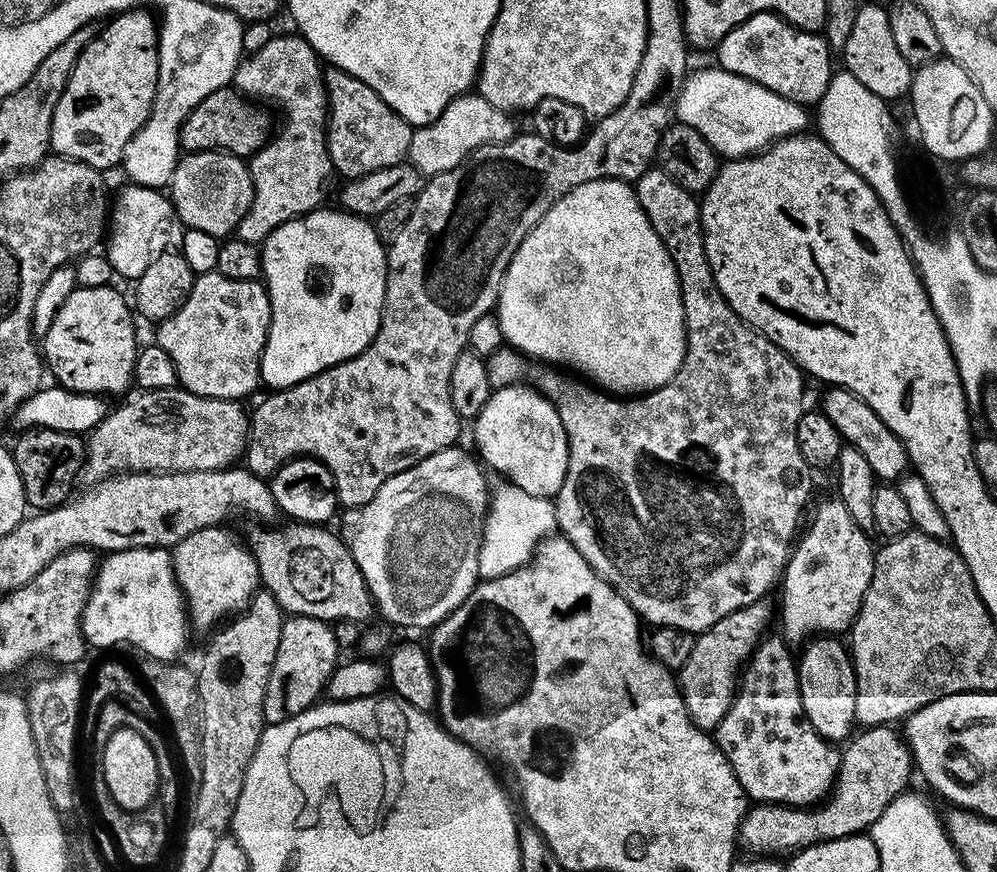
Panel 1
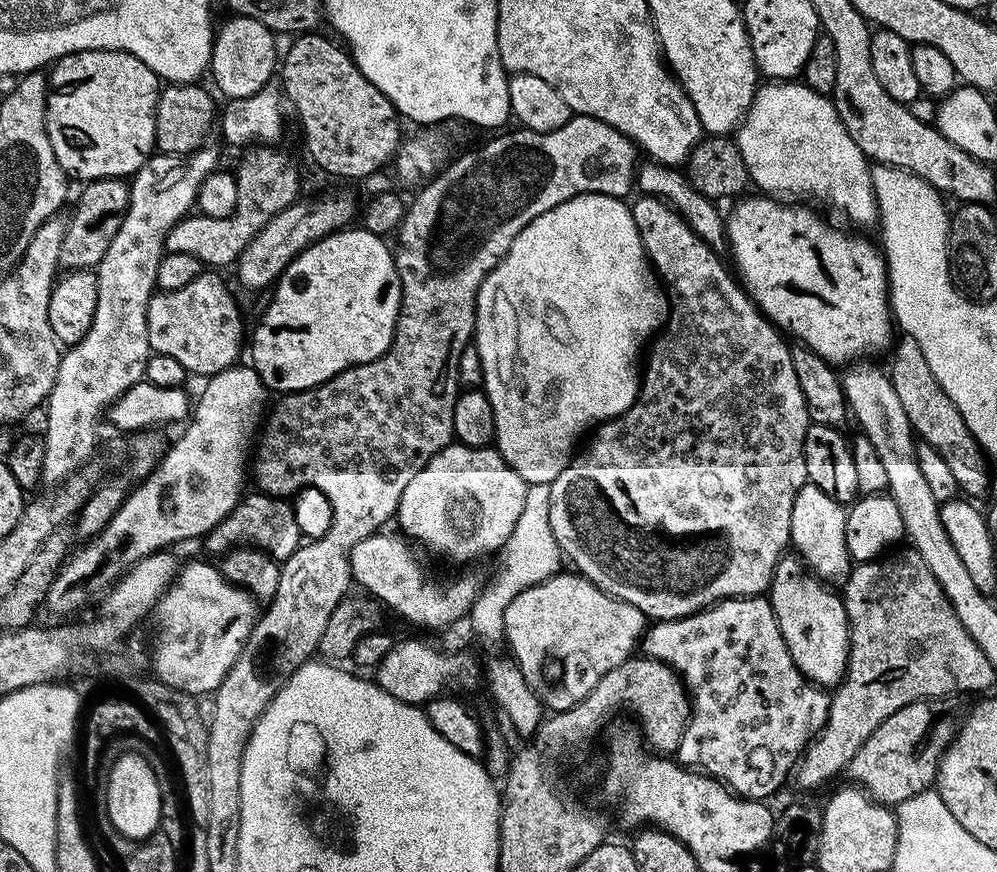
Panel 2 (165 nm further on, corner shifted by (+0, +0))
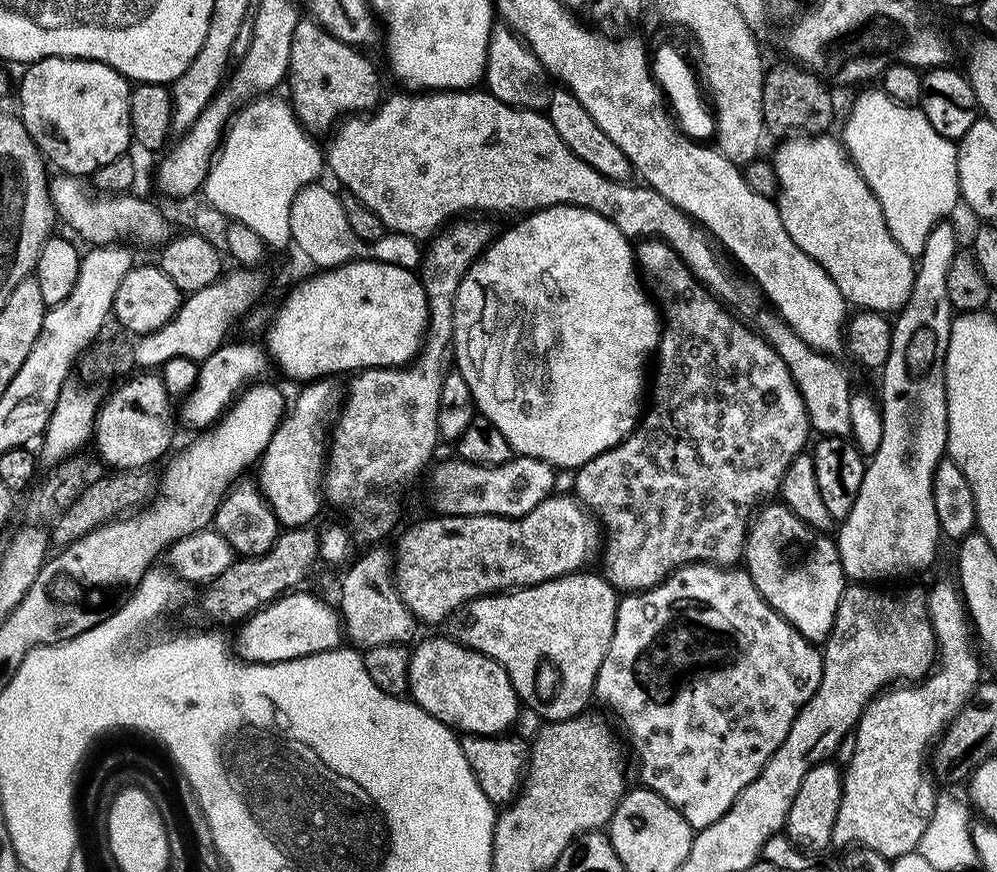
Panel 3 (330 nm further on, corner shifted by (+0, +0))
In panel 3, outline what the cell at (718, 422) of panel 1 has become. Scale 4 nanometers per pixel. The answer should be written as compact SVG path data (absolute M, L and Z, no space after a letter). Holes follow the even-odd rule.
M651 238L641 239L635 245L634 255L637 265L642 269L643 283L647 291L658 301L658 308L662 313L660 347L654 353L656 377L653 380L651 377L650 380L652 401L649 404L647 401L636 427L621 444L598 454L598 458L590 458L590 462L586 462L574 472L575 499L596 517L606 533L606 539L602 544L602 561L604 560L602 575L613 588L623 590L625 593L642 592L646 588L652 588L655 584L662 583L671 572L675 572L683 564L699 562L721 566L735 565L743 557L744 544L748 540L748 525L754 513L779 493L780 483L790 462L794 462L794 458L807 449L804 447L808 444L808 432L810 433L808 411L802 394L786 362L782 362L780 355L766 343L764 337L717 300L666 242Z

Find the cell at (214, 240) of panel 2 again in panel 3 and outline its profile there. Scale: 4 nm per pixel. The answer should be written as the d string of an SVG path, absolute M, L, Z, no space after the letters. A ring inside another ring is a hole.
M67 174L53 175L48 181L48 189L59 223L69 224L88 246L124 242L127 236L133 240L133 245L160 246L169 239L169 222L164 219L163 211L148 200L139 200L133 194L101 194L89 187L81 177Z

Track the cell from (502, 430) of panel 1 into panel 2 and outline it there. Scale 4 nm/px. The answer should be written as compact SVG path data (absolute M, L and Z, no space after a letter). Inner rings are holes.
M587 192L554 206L554 210L546 210L546 214L534 218L534 222L530 222L530 226L526 226L526 230L522 230L522 234L514 238L506 258L502 258L502 262L494 266L494 270L484 279L476 295L474 343L478 350L478 358L482 358L482 390L487 394L490 406L494 410L494 447L510 467L522 474L527 484L551 484L554 478L558 478L558 474L562 474L562 470L577 451L581 443L580 435L584 431L587 433L601 422L621 416L636 401L636 394L640 391L642 383L642 353L649 341L663 329L668 319L668 295L665 294L664 286L652 265L648 263L648 255L644 252L642 238L638 234L638 226L634 226L631 207L624 203L619 196Z

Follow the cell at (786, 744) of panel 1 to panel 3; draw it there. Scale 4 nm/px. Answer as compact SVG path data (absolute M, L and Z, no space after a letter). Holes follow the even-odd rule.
M683 564L675 572L671 572L660 584L646 588L642 592L629 592L617 603L616 621L614 622L614 638L610 638L610 650L606 650L606 658L602 658L602 666L596 675L595 699L605 700L610 711L616 715L615 723L624 727L624 732L632 736L632 748L636 751L636 764L640 767L639 783L643 787L654 790L670 806L674 806L686 818L693 830L699 830L718 822L730 806L734 806L734 798L762 770L770 755L782 744L794 718L817 692L821 681L823 653L813 642L805 638L801 632L794 630L791 624L773 610L762 598L758 586L750 578L750 574L740 566L721 566L718 564Z

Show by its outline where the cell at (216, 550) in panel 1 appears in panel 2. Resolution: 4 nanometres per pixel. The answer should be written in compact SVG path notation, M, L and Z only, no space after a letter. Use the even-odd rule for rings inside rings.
M267 494L245 495L232 513L218 527L208 533L206 543L215 554L223 554L230 548L251 546L262 548L269 556L281 562L288 560L296 548L301 547L302 537L298 522L294 522L294 510L284 498L273 498Z

